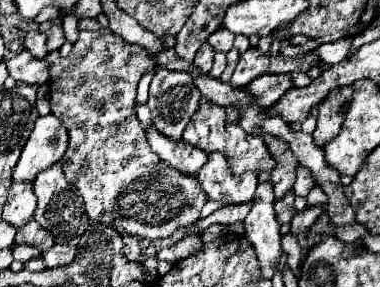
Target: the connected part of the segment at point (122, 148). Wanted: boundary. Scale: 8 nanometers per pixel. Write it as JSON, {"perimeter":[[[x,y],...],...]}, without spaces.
{"perimeter":[[[100,28],[98,32],[80,32],[72,52],[66,58],[48,64],[50,108],[68,128],[70,146],[62,158],[62,168],[66,178],[74,182],[82,194],[88,218],[114,226],[118,232],[126,230],[128,234],[142,238],[168,238],[178,228],[200,220],[200,210],[208,202],[208,196],[202,190],[200,180],[170,166],[164,168],[162,160],[150,150],[146,132],[134,110],[138,80],[148,70],[152,70],[152,58],[142,50],[142,46],[128,44],[106,28]]]}

